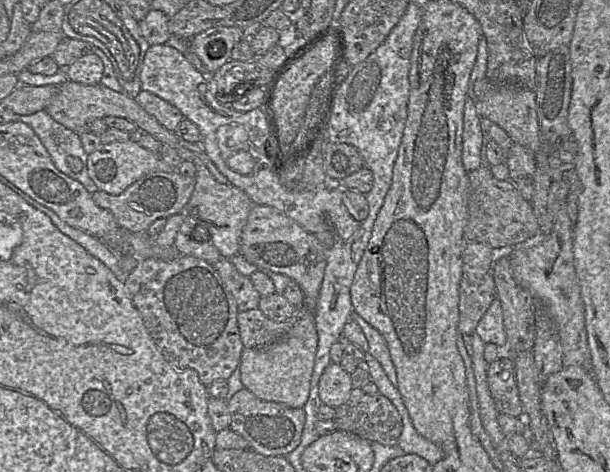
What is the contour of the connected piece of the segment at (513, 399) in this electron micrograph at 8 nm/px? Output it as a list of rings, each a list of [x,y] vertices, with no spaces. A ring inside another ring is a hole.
[[[496,359],[488,366],[487,380],[499,413],[520,417],[523,414],[523,405],[519,397],[513,361]]]

